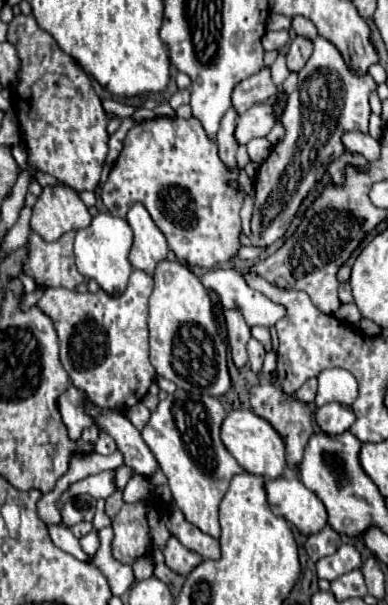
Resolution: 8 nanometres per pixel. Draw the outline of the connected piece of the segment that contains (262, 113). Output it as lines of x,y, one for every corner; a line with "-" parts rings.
266,103
254,105
244,115
238,117
234,137
236,137
238,145
246,145
254,137
266,137
270,133
270,129
274,127
274,123
276,123
276,119
272,113
272,105
266,105

